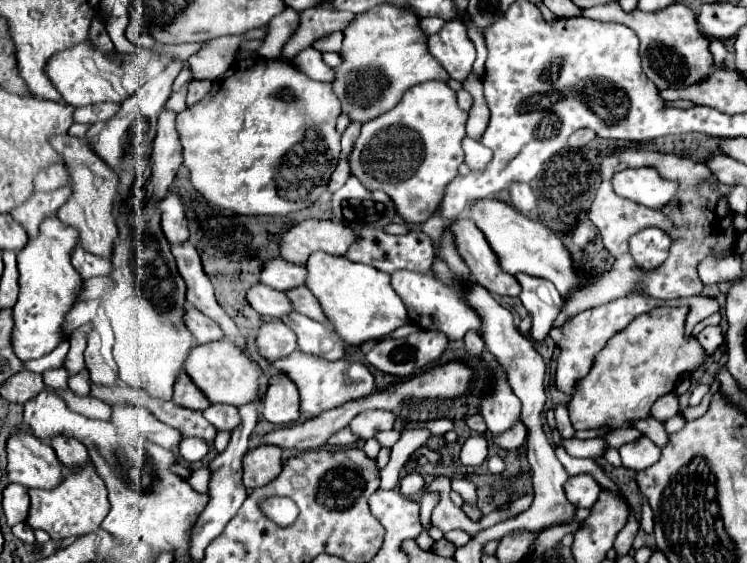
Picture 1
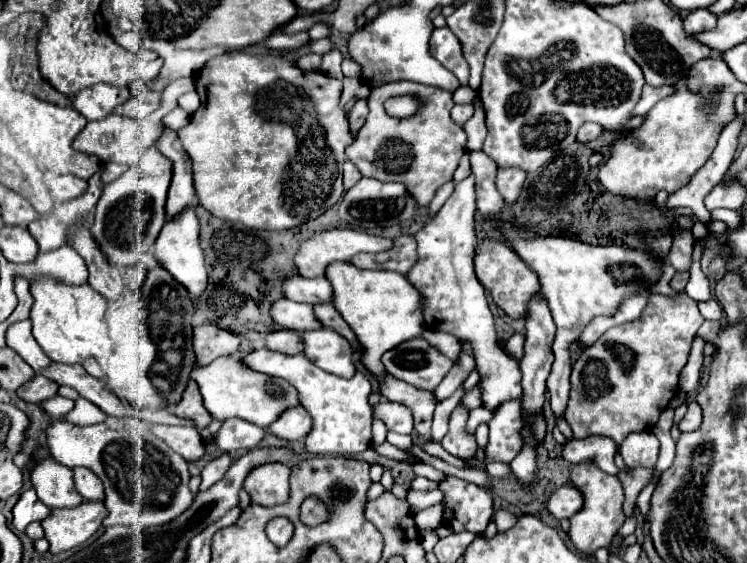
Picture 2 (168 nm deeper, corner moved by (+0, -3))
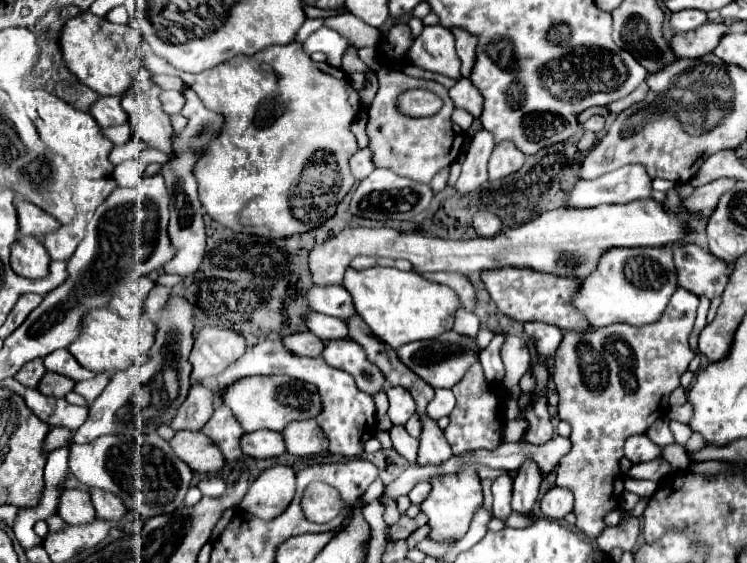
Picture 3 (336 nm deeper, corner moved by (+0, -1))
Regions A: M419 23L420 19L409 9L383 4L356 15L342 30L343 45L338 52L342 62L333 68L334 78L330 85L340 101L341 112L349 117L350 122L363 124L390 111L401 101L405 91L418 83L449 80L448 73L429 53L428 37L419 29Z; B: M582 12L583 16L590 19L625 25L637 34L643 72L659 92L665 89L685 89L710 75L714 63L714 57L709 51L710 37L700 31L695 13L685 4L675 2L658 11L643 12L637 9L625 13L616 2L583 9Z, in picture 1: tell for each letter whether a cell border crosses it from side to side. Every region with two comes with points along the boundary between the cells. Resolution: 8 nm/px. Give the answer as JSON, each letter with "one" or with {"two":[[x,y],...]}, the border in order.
{"A":"one","B":"one"}

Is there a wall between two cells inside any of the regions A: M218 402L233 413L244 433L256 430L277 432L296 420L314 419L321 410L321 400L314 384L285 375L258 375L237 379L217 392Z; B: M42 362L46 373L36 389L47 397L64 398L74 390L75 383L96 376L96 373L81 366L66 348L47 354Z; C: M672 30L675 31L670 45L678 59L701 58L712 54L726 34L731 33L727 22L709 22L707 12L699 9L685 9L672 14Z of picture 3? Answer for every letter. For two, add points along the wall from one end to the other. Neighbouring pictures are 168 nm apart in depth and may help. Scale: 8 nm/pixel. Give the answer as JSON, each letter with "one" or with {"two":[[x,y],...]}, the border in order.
{"A":"one","B":{"two":[[46,371],[49,370],[66,375],[75,382]]},"C":{"two":[[708,21],[694,29],[675,33]]}}

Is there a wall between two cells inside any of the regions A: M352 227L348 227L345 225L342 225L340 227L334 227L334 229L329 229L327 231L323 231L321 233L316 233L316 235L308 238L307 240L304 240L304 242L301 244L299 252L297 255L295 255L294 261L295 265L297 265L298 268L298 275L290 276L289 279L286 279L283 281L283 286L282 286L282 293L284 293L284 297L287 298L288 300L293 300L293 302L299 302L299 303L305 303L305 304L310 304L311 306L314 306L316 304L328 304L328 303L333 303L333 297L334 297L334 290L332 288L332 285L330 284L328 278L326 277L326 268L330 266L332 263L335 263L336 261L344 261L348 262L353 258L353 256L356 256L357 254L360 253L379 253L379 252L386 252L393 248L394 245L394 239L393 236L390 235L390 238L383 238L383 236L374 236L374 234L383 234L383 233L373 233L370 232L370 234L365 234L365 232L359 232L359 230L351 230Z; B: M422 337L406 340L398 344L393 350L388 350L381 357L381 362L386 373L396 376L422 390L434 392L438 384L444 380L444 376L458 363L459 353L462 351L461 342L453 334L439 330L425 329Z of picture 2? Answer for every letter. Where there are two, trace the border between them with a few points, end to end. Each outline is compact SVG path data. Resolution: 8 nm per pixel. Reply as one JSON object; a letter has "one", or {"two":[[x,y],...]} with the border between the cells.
{"A":{"two":[[298,275],[300,274],[307,278],[325,277]]},"B":{"two":[[422,337],[446,355],[453,364]]}}

